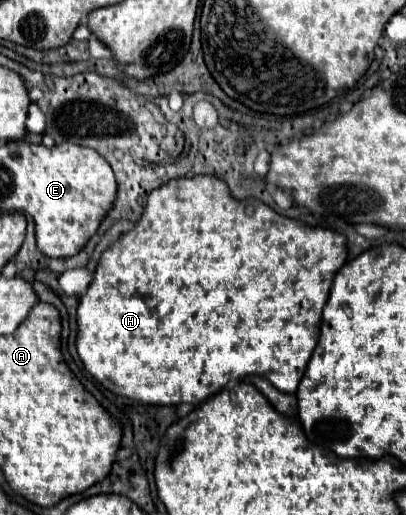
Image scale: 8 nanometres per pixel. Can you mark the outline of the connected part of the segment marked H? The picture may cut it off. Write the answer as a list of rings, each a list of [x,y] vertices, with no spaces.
[[[214,175],[172,179],[148,195],[148,205],[140,221],[136,223],[136,227],[122,233],[102,253],[94,271],[94,279],[88,291],[80,297],[78,311],[76,311],[78,357],[84,363],[84,369],[94,379],[98,379],[106,389],[146,405],[180,405],[180,403],[200,405],[210,395],[224,389],[230,381],[244,379],[248,375],[260,375],[268,379],[282,393],[296,393],[300,377],[304,375],[304,365],[308,365],[308,357],[312,355],[312,349],[316,347],[318,341],[320,313],[328,299],[332,279],[344,263],[346,263],[346,237],[342,233],[308,227],[300,221],[282,217],[258,199],[236,201],[230,197],[228,187]]]

